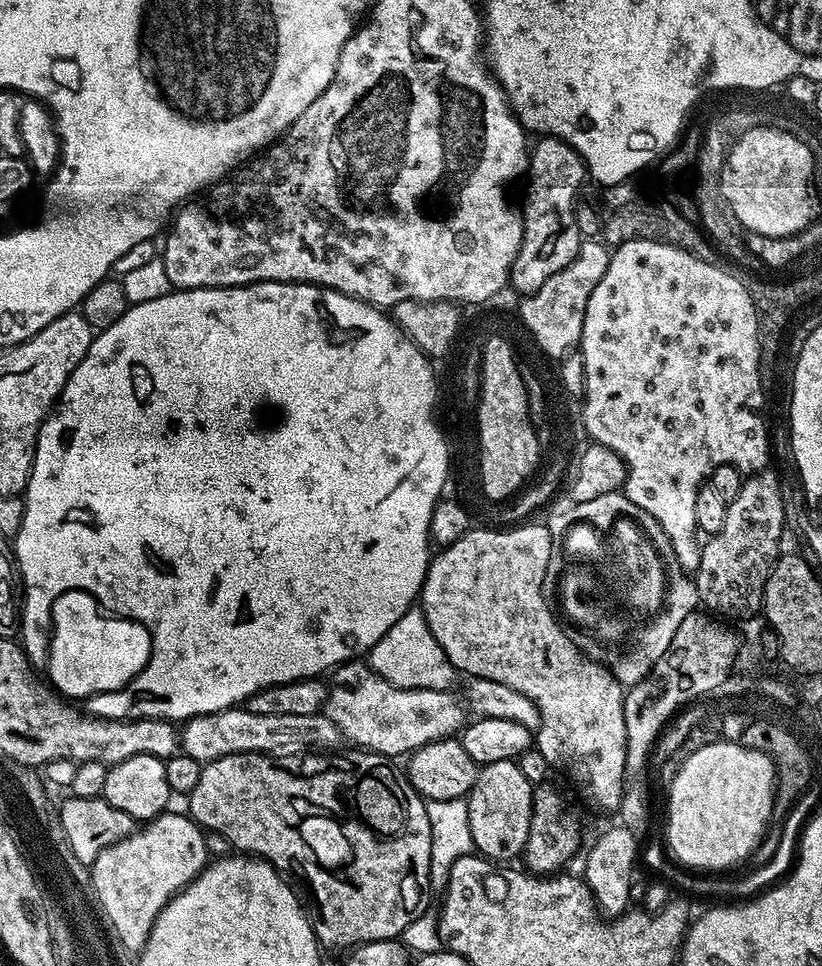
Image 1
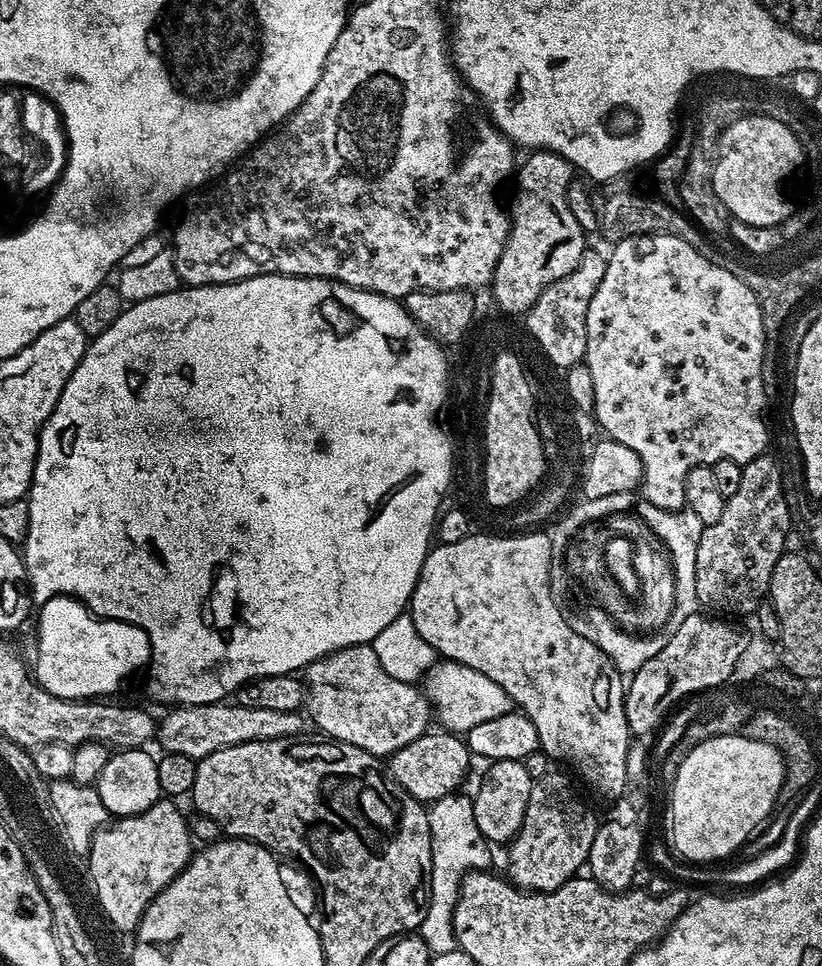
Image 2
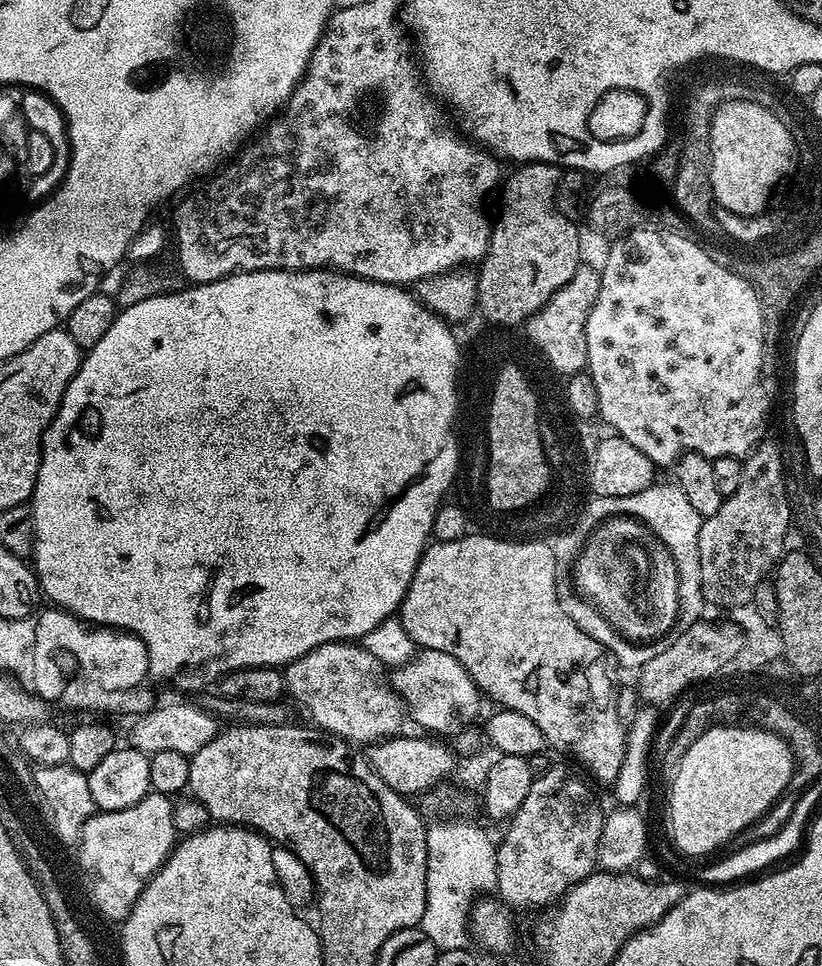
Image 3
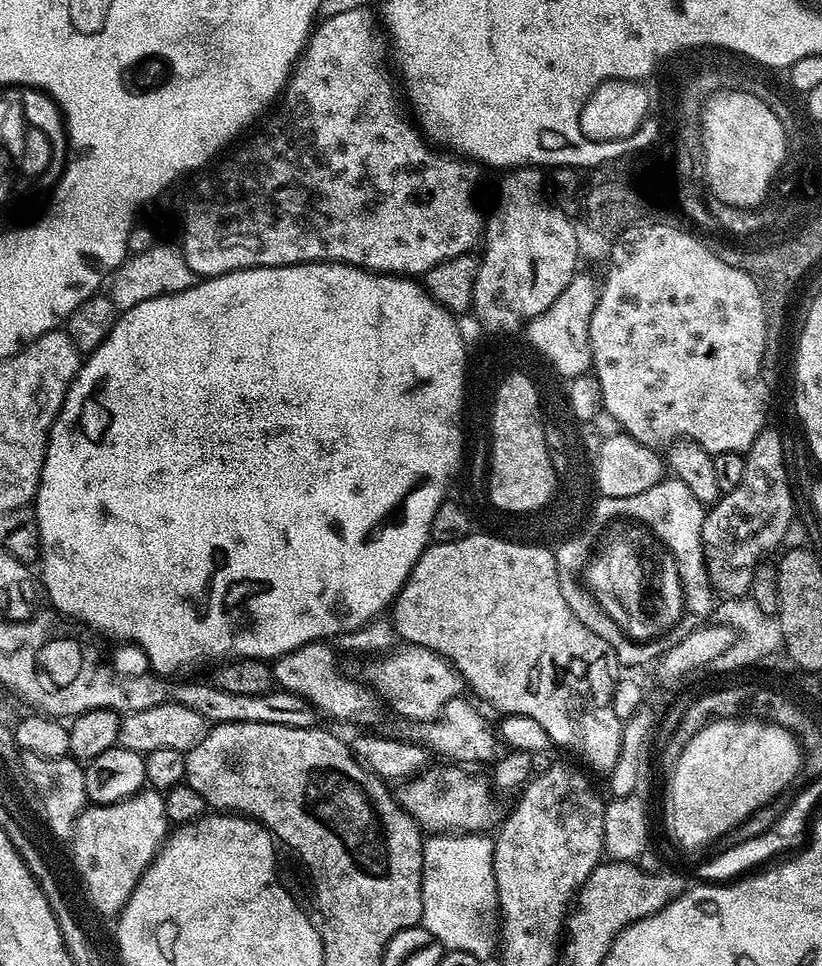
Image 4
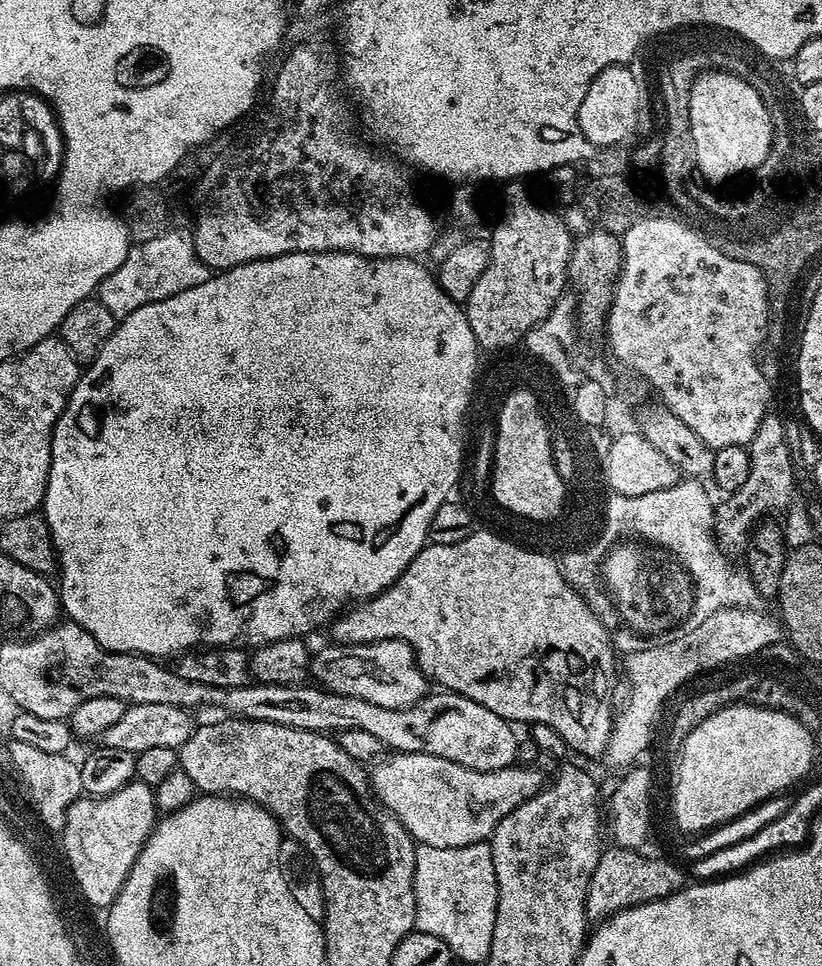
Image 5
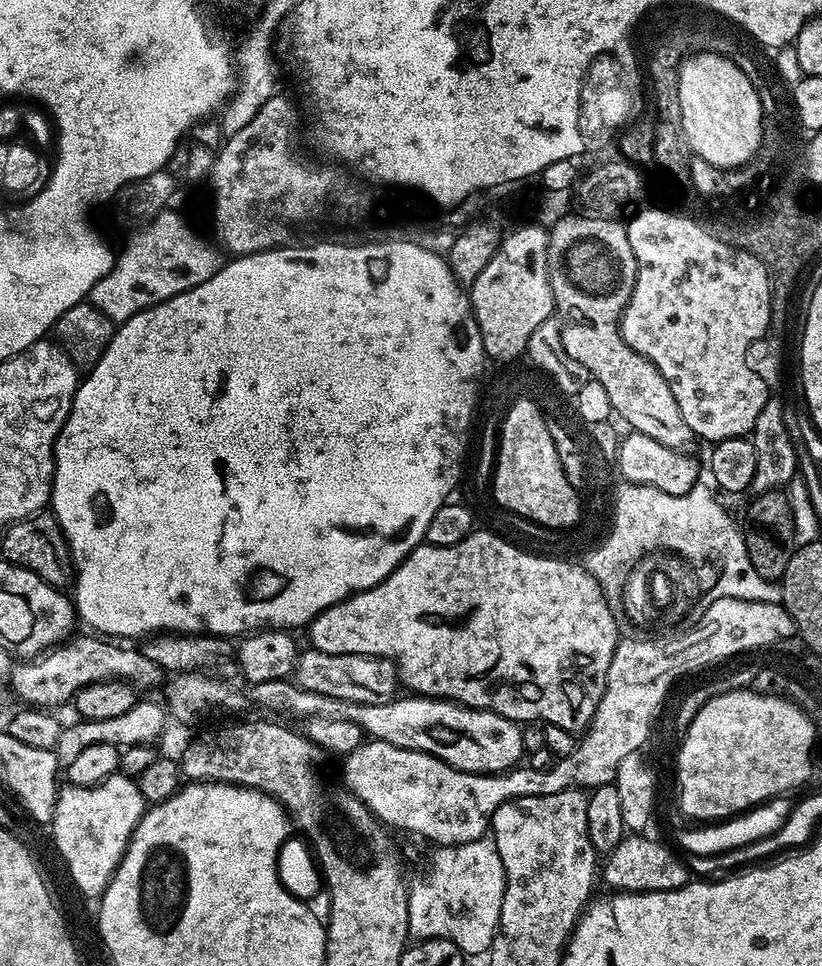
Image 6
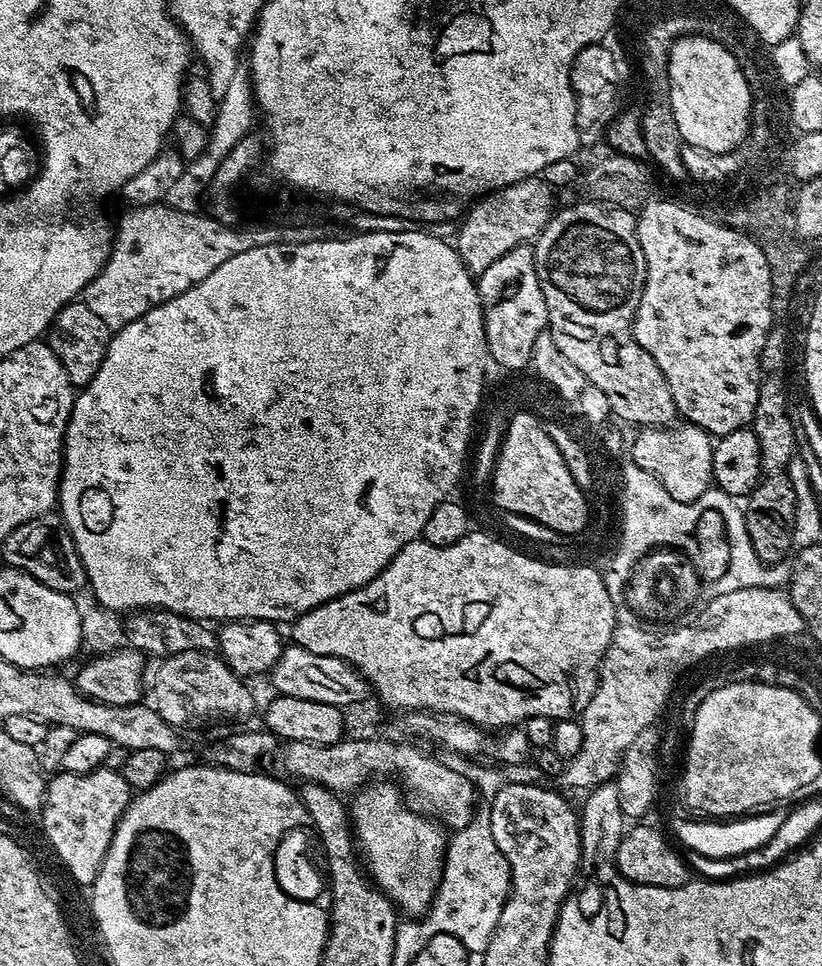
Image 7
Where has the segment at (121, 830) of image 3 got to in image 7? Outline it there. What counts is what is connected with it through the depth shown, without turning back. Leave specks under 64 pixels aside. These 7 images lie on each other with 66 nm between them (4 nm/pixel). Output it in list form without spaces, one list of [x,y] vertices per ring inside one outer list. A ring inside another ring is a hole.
[[[95,768],[86,774],[61,770],[47,781],[42,809],[44,832],[57,858],[78,883],[91,886],[96,881],[118,822],[133,795],[134,789],[126,782],[123,771],[114,768]]]

